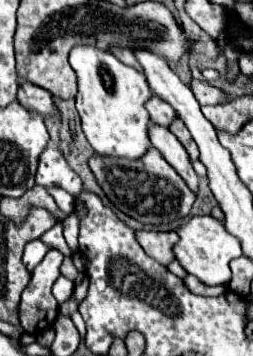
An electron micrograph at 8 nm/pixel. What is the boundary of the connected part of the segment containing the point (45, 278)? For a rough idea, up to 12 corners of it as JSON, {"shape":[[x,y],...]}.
{"shape":[[47,251],[21,295],[21,325],[31,335],[53,327],[61,251]]}

